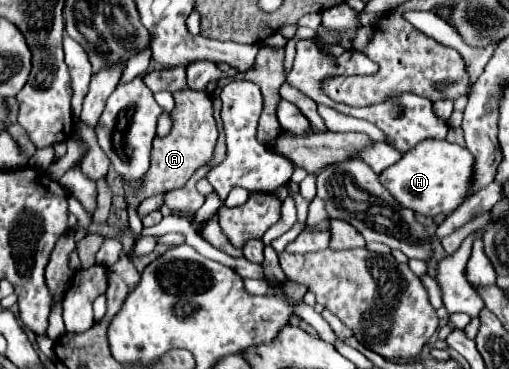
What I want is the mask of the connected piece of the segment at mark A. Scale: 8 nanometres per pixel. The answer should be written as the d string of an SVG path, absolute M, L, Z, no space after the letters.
M180 90L174 92L174 108L170 112L172 116L172 130L164 138L154 138L152 142L152 162L150 170L146 172L146 182L142 186L142 192L138 196L132 194L130 186L126 188L126 202L130 206L138 206L144 198L154 196L158 192L170 192L176 188L182 188L188 178L202 166L206 166L214 156L214 146L218 138L218 128L212 116L212 100L208 94L198 94L194 90Z

